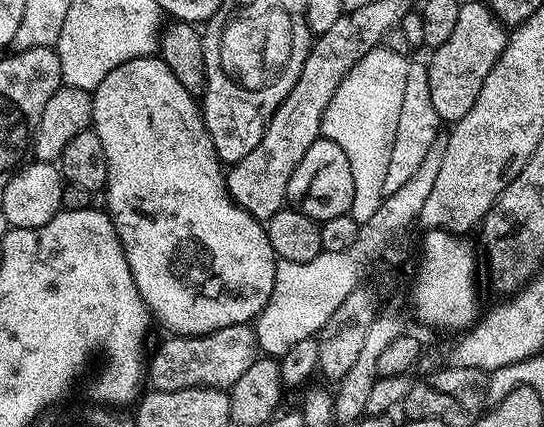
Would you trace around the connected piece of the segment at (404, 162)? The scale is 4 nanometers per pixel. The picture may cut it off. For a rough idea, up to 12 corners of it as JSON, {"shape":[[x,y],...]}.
{"shape":[[429,67],[407,68],[383,192],[411,180],[443,129]]}

